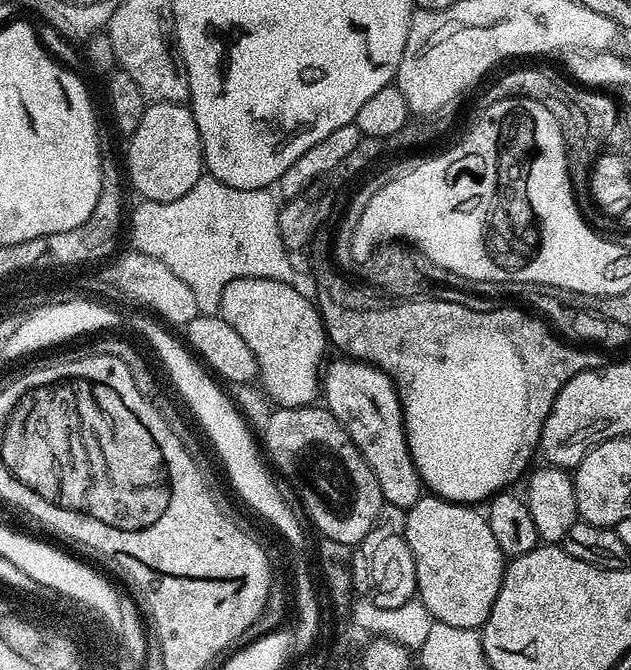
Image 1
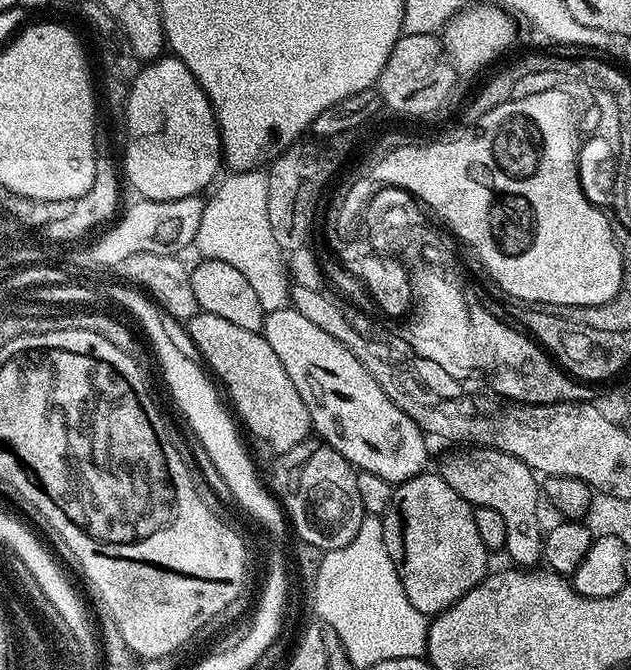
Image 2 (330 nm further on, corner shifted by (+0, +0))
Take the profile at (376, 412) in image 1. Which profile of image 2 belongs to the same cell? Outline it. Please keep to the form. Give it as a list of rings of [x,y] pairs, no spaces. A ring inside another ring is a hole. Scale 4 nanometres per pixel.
[[[293,306],[267,313],[262,334],[286,366],[290,382],[298,386],[298,394],[310,410],[315,435],[324,439],[331,451],[346,457],[353,468],[378,474],[394,486],[425,471],[429,443],[426,434],[386,398],[386,390],[342,342],[314,326]]]

